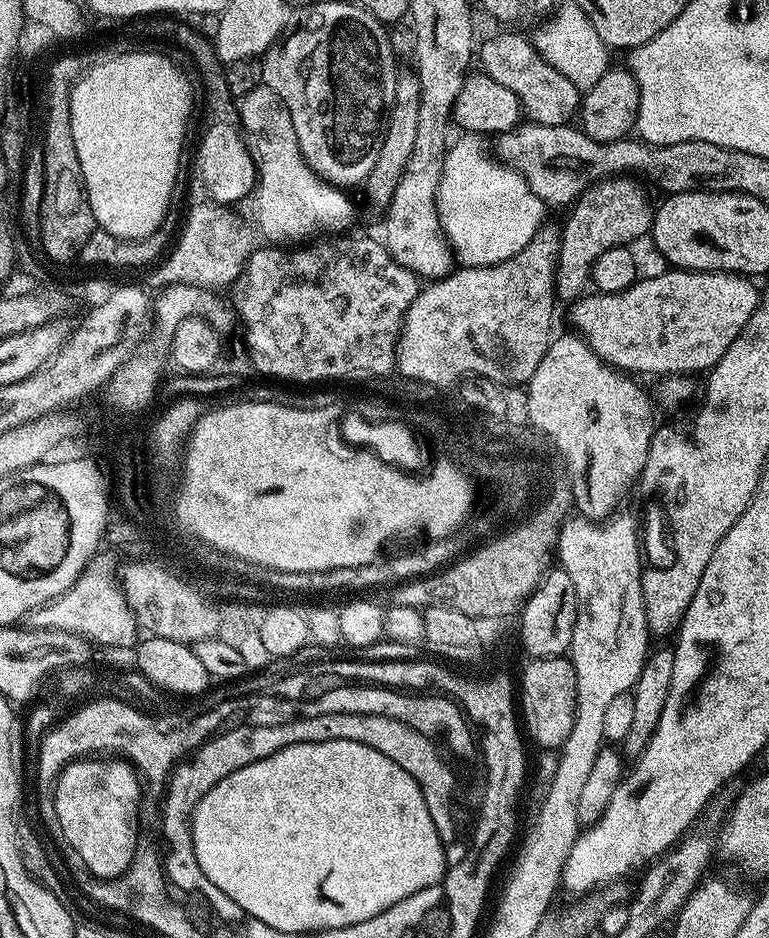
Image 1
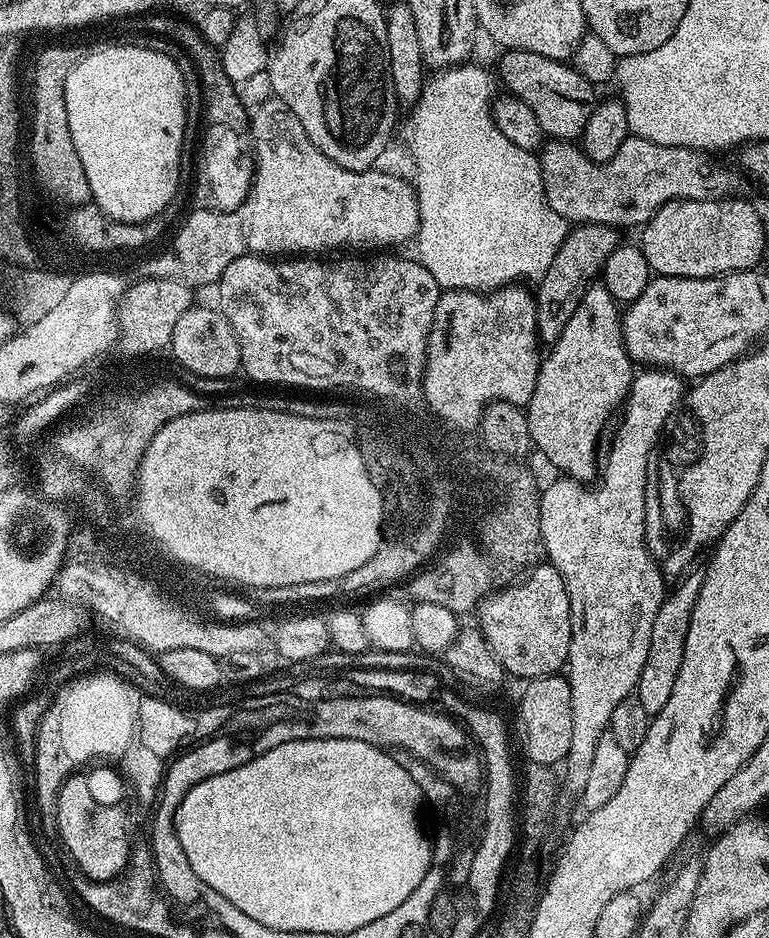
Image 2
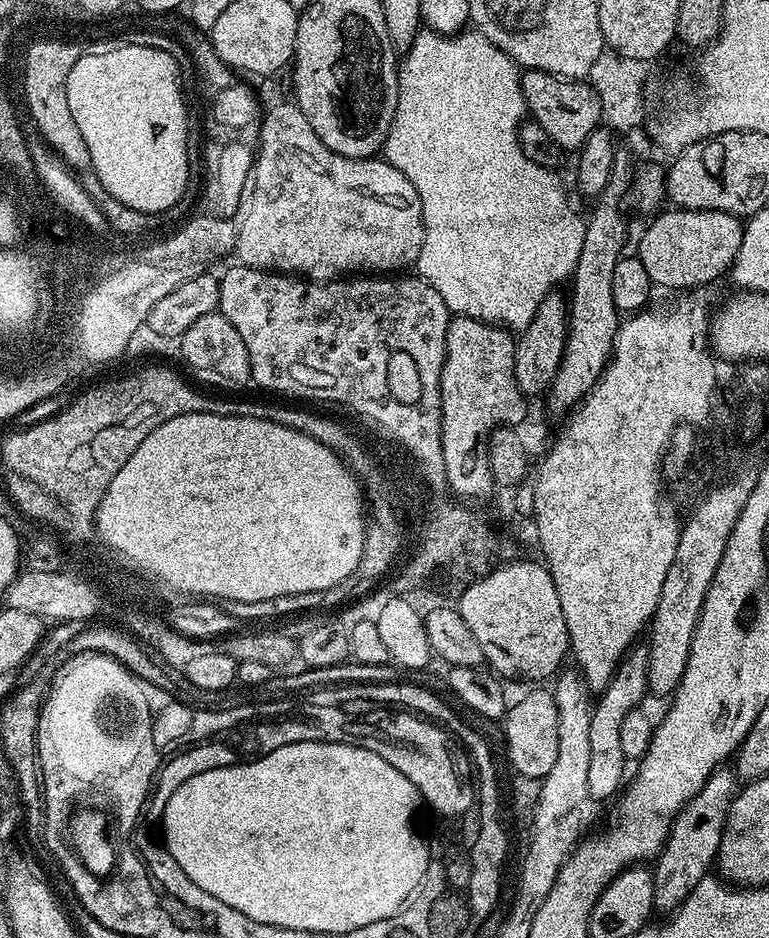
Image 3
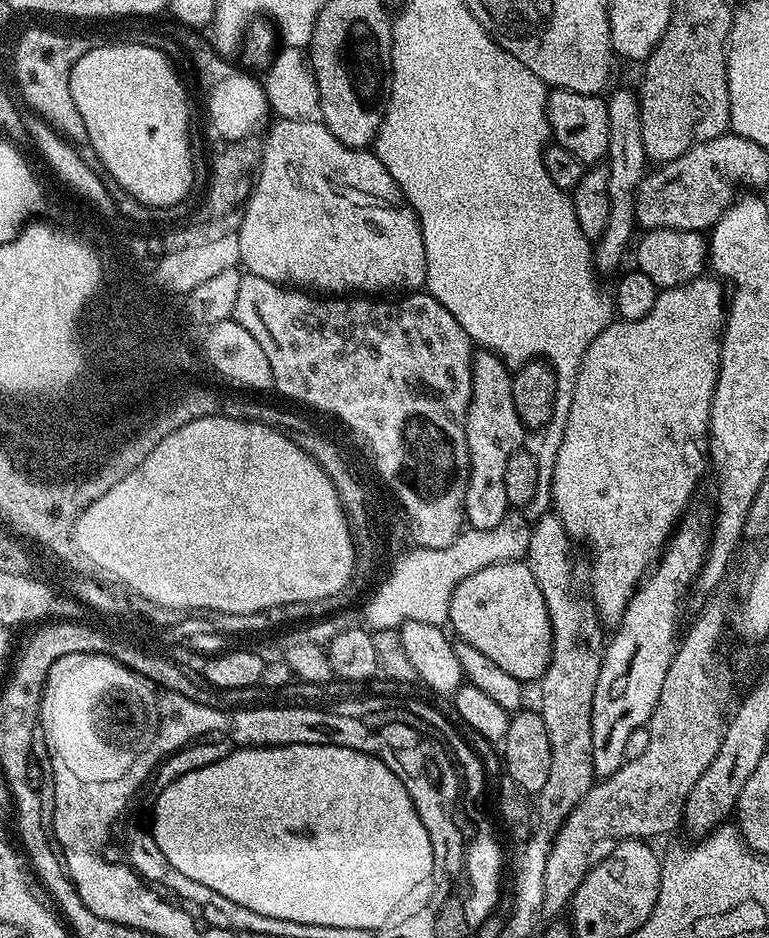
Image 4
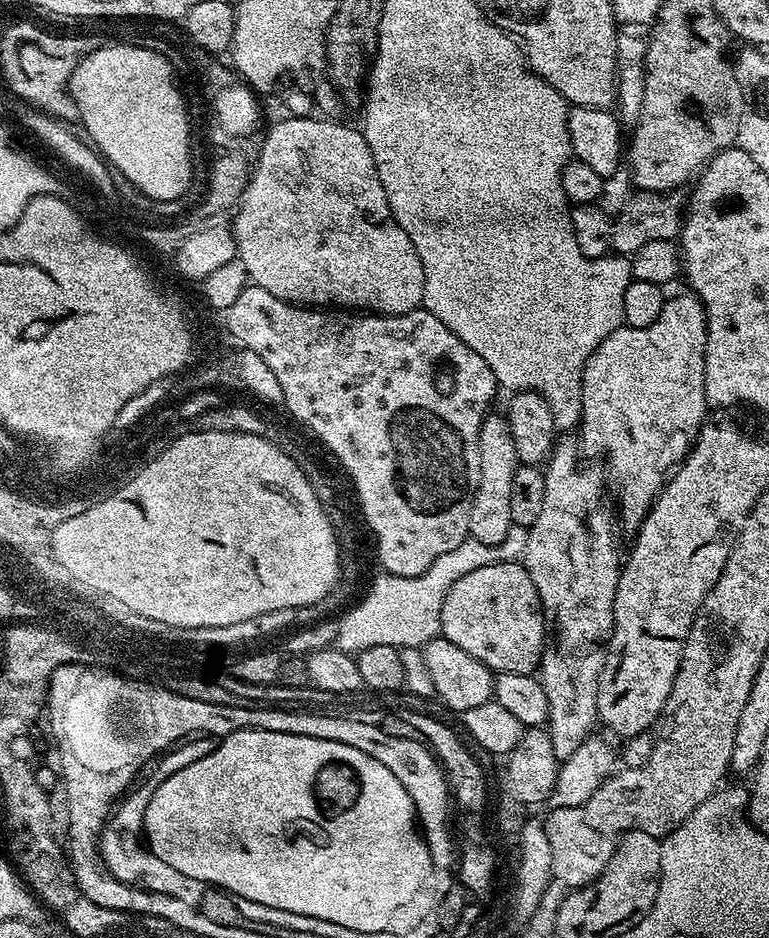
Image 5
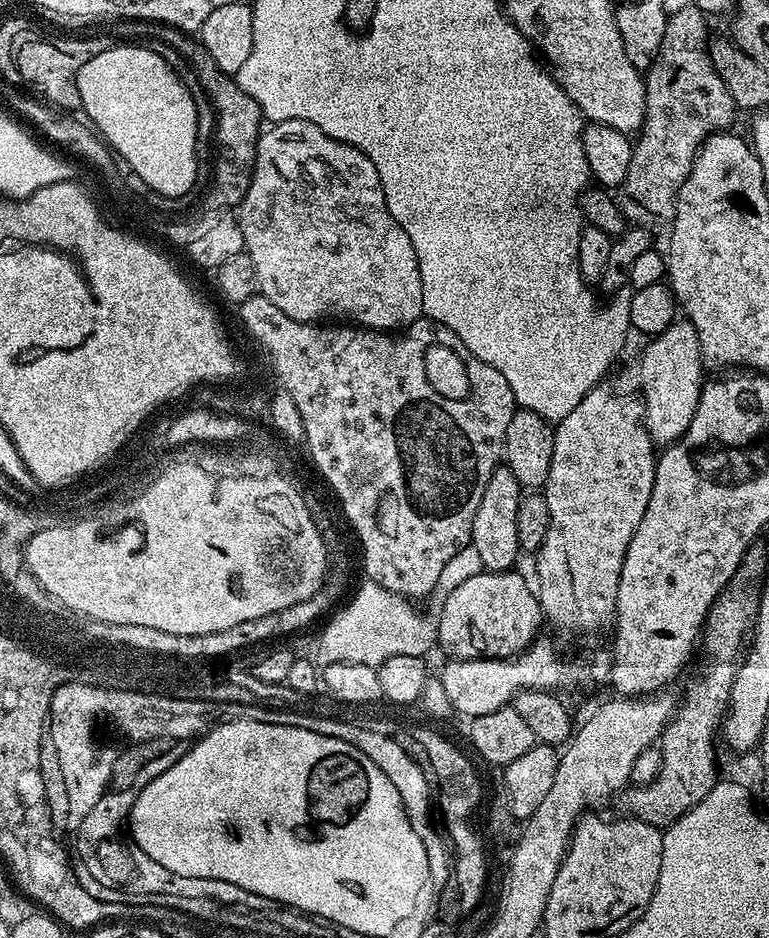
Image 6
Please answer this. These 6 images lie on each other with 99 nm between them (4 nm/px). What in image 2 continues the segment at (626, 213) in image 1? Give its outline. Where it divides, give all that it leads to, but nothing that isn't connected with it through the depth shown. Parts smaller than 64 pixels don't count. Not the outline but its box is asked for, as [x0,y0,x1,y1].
[534,224,620,346]

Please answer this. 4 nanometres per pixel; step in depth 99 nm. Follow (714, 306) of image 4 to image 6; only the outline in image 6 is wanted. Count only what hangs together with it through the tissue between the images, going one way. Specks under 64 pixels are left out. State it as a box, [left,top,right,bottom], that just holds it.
[636,318,705,446]

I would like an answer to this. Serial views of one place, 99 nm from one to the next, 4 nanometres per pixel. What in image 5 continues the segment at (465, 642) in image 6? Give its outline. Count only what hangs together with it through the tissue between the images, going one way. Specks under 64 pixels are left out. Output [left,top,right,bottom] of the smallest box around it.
[440,560,546,675]

